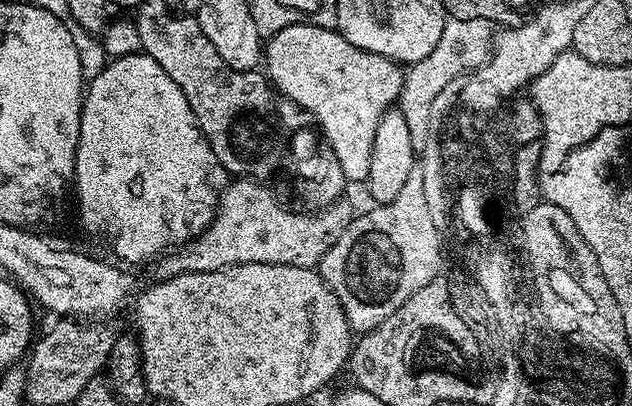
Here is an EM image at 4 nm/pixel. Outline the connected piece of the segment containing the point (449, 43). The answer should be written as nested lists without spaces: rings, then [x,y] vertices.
[[[449,19],[441,31],[441,40],[437,42],[437,47],[433,47],[433,51],[429,51],[425,59],[406,70],[397,107],[401,115],[405,115],[405,123],[409,126],[409,136],[413,139],[413,151],[416,155],[422,154],[426,147],[425,135],[428,134],[433,99],[437,98],[451,80],[480,70],[490,59],[493,40],[491,29],[492,22],[485,19]]]

